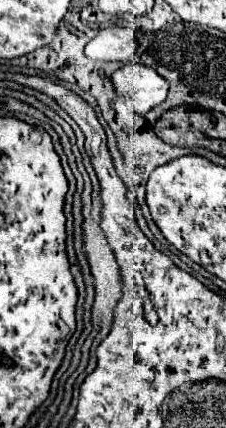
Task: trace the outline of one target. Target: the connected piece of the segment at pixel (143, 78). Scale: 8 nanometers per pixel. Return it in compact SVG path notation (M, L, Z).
M130 62L112 74L116 94L132 104L138 114L146 114L162 104L168 94L168 82L150 66Z

